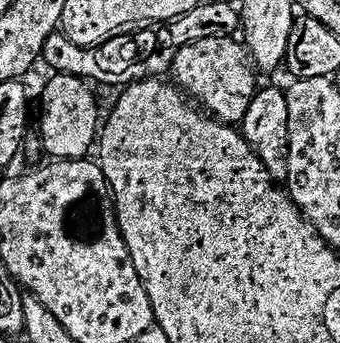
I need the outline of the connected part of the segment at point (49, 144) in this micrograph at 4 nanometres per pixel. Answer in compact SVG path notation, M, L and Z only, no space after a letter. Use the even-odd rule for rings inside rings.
M52 72L41 92L43 106L39 109L37 134L42 140L42 152L51 159L83 159L92 152L101 129L99 105L91 94L92 86L81 77Z

